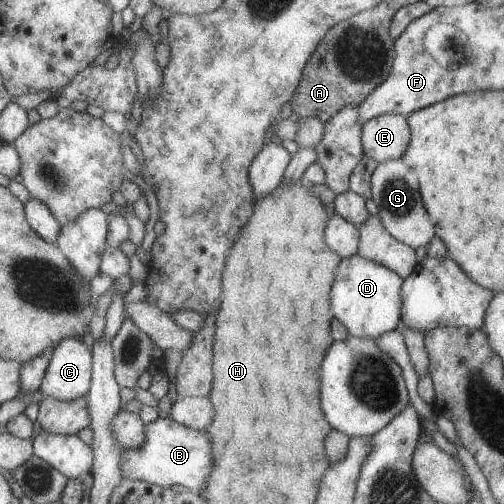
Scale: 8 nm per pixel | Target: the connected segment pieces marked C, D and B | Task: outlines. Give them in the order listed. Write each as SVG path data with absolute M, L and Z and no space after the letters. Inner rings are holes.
M65 338L52 350L40 394L55 401L75 401L88 394L92 374L92 354L81 338Z
M358 255L343 257L330 287L330 308L337 320L353 337L376 338L400 324L402 279L387 268Z
M159 417L152 424L144 426L144 436L140 448L122 448L120 468L123 479L147 482L162 488L176 484L197 493L205 489L213 462L210 439L204 431L189 429L169 417Z

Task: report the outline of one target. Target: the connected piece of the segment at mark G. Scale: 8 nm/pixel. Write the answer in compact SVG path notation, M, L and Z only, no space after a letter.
M401 158L379 163L371 174L370 188L372 201L377 207L377 217L394 240L414 250L425 247L434 238L433 224L420 200L417 176Z

